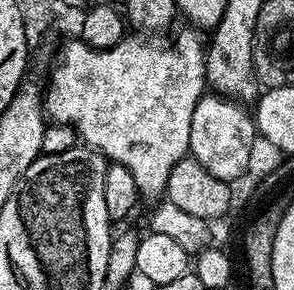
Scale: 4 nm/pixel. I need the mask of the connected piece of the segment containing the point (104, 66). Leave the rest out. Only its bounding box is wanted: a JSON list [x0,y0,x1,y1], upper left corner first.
[43,25,207,200]

